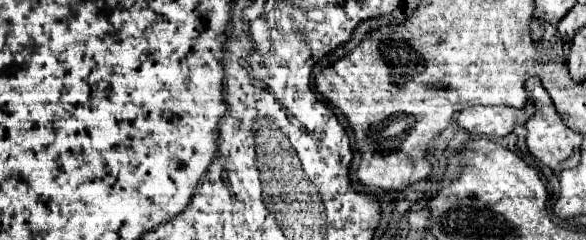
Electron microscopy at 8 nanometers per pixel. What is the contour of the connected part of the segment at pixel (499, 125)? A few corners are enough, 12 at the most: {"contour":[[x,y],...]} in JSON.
{"contour":[[533,103],[467,107],[459,125],[471,135],[511,133],[535,113]]}

